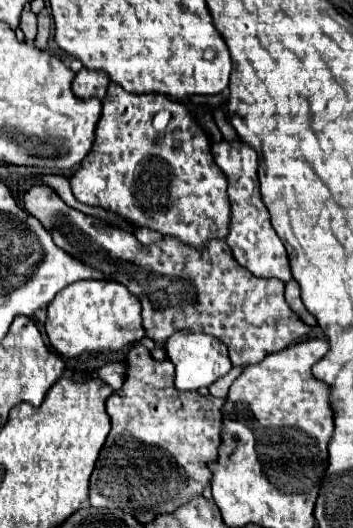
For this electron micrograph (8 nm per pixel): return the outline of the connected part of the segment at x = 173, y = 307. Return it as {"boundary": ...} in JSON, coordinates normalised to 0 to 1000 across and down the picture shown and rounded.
{"boundary":[[[99,350],[65,369],[65,392],[88,411],[99,411],[150,449],[156,464],[167,464],[184,479],[241,498],[258,509],[280,509],[314,532],[348,536],[405,578],[405,619],[411,634],[433,642],[450,657],[467,657],[473,642],[501,627],[541,631],[586,631],[632,646],[649,661],[649,680],[660,691],[711,691],[734,688],[751,672],[807,661],[836,642],[875,631],[875,616],[853,608],[853,600],[813,578],[807,570],[807,536],[790,528],[734,528],[694,506],[683,506],[649,464],[637,456],[592,456],[575,472],[552,472],[518,464],[484,449],[467,449],[450,460],[405,464],[388,456],[377,441],[303,426],[286,415],[252,411],[195,388],[133,350]]]}

